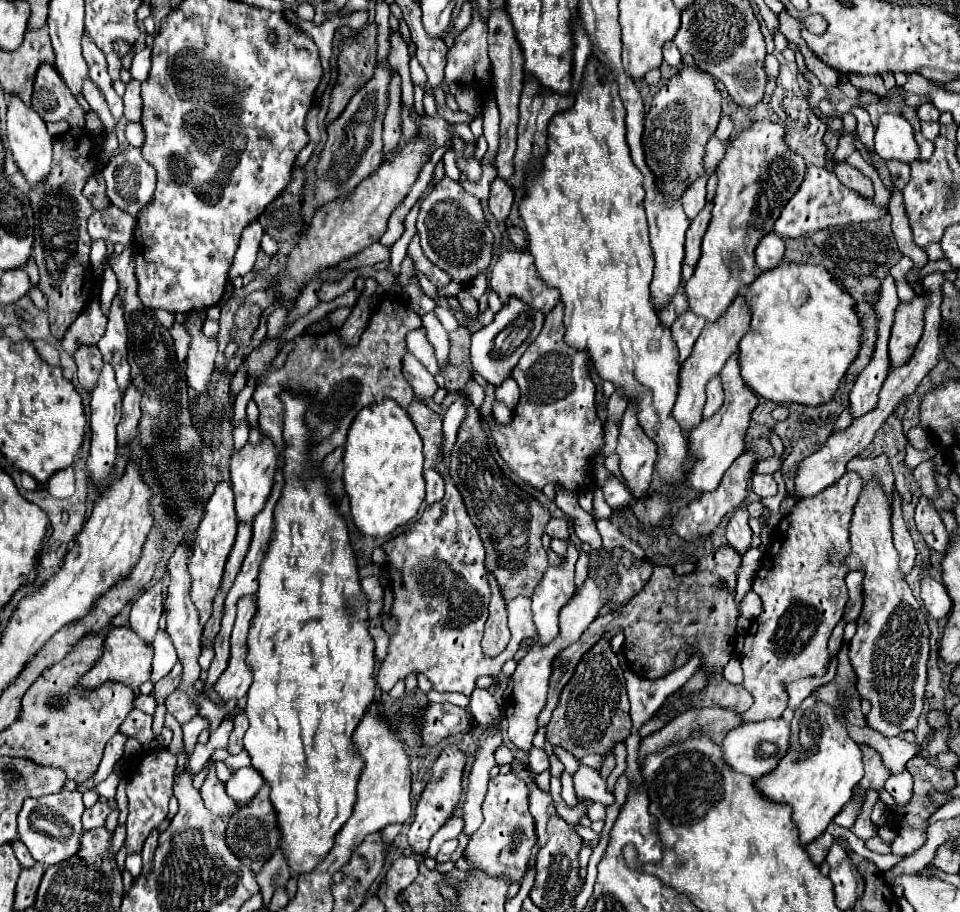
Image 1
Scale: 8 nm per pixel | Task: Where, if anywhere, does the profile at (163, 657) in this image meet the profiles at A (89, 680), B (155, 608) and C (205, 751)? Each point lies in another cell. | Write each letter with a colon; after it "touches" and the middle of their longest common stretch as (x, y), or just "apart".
A: touches (151, 663)
B: touches (154, 638)
C: apart

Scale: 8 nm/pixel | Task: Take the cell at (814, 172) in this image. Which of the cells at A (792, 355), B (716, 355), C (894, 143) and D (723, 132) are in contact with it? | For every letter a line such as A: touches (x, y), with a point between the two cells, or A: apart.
A: touches (777, 234)
B: apart
C: apart
D: apart

